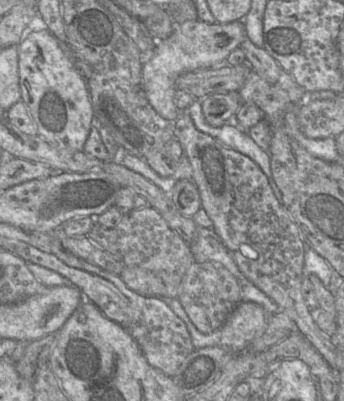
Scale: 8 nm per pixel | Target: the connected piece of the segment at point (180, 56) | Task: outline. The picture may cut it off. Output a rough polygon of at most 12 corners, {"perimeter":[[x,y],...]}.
{"perimeter":[[239,21],[176,25],[140,52],[143,89],[176,122],[176,79],[230,66]]}

